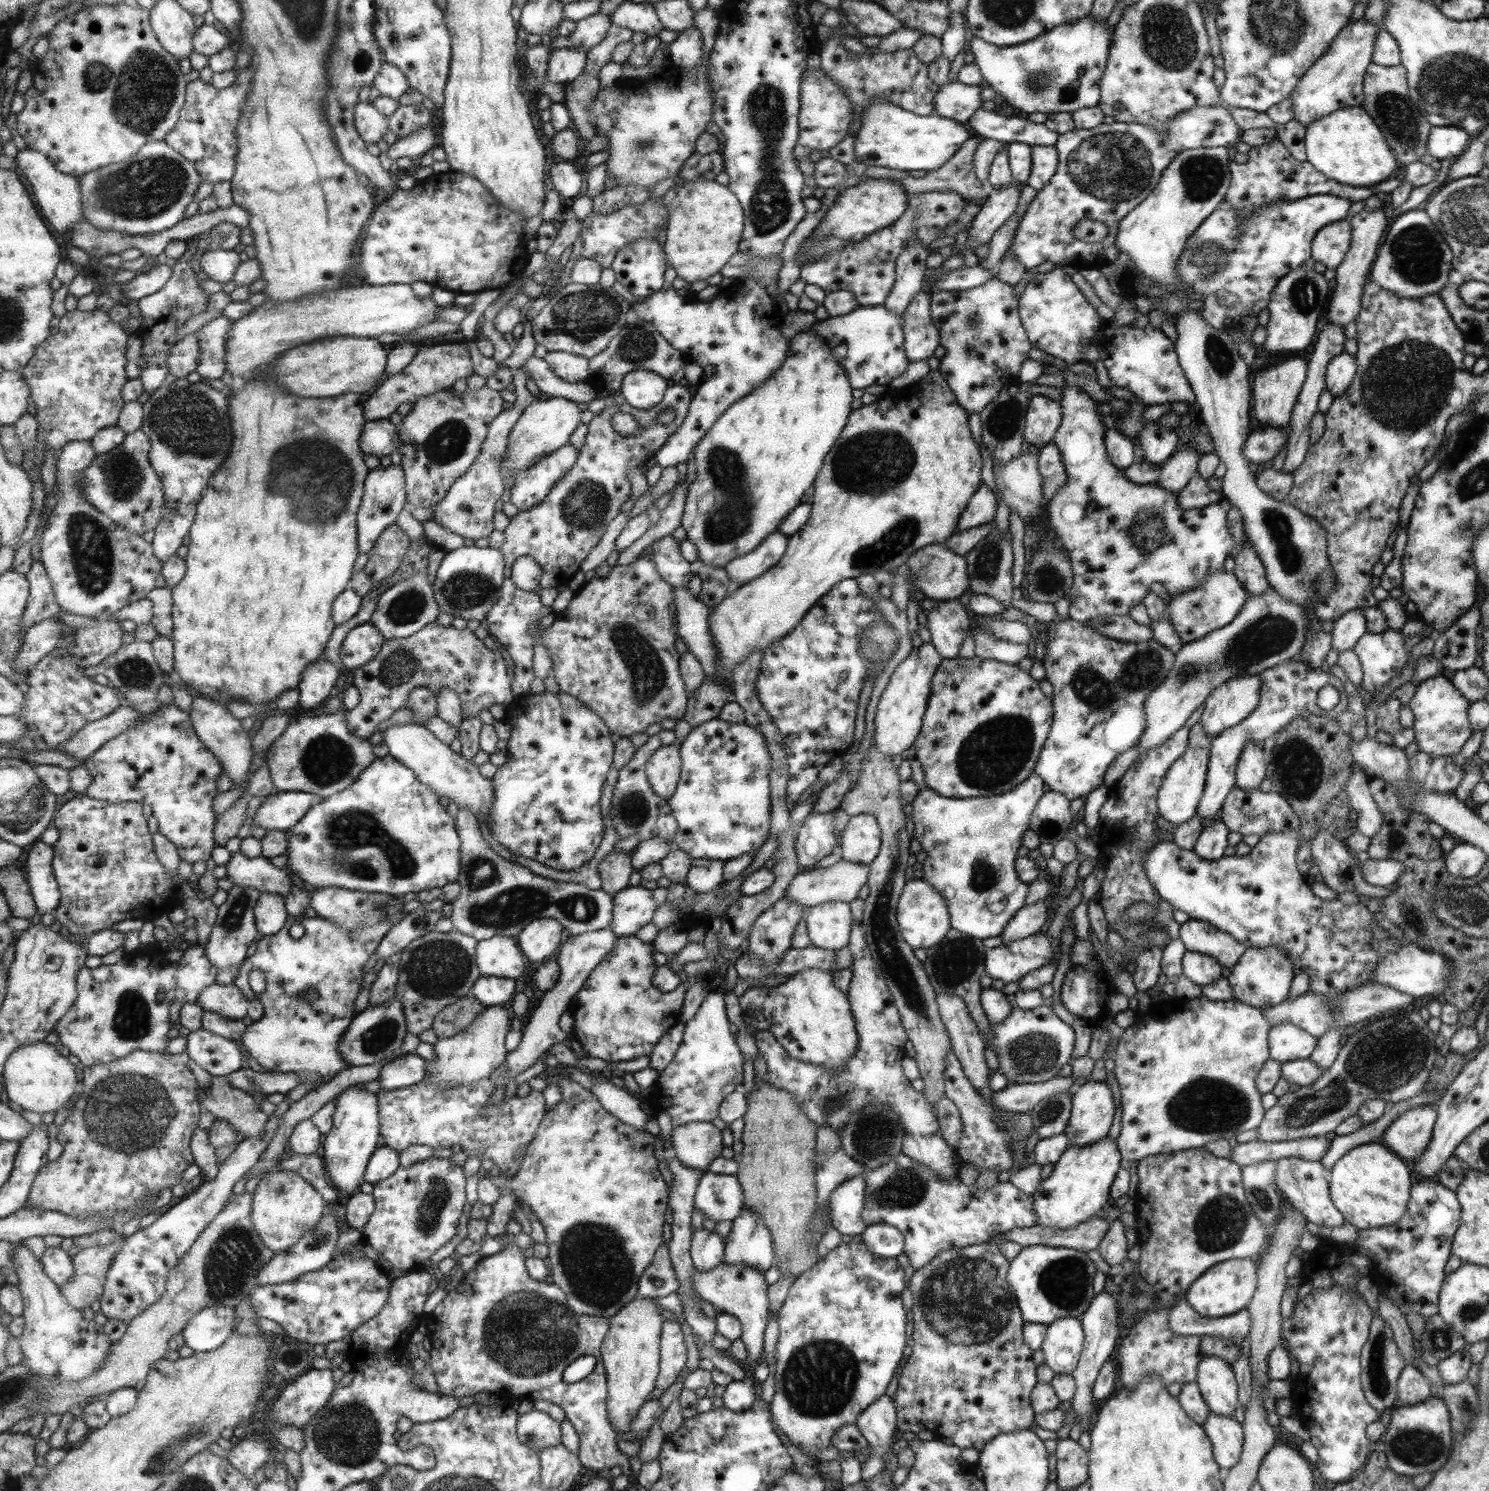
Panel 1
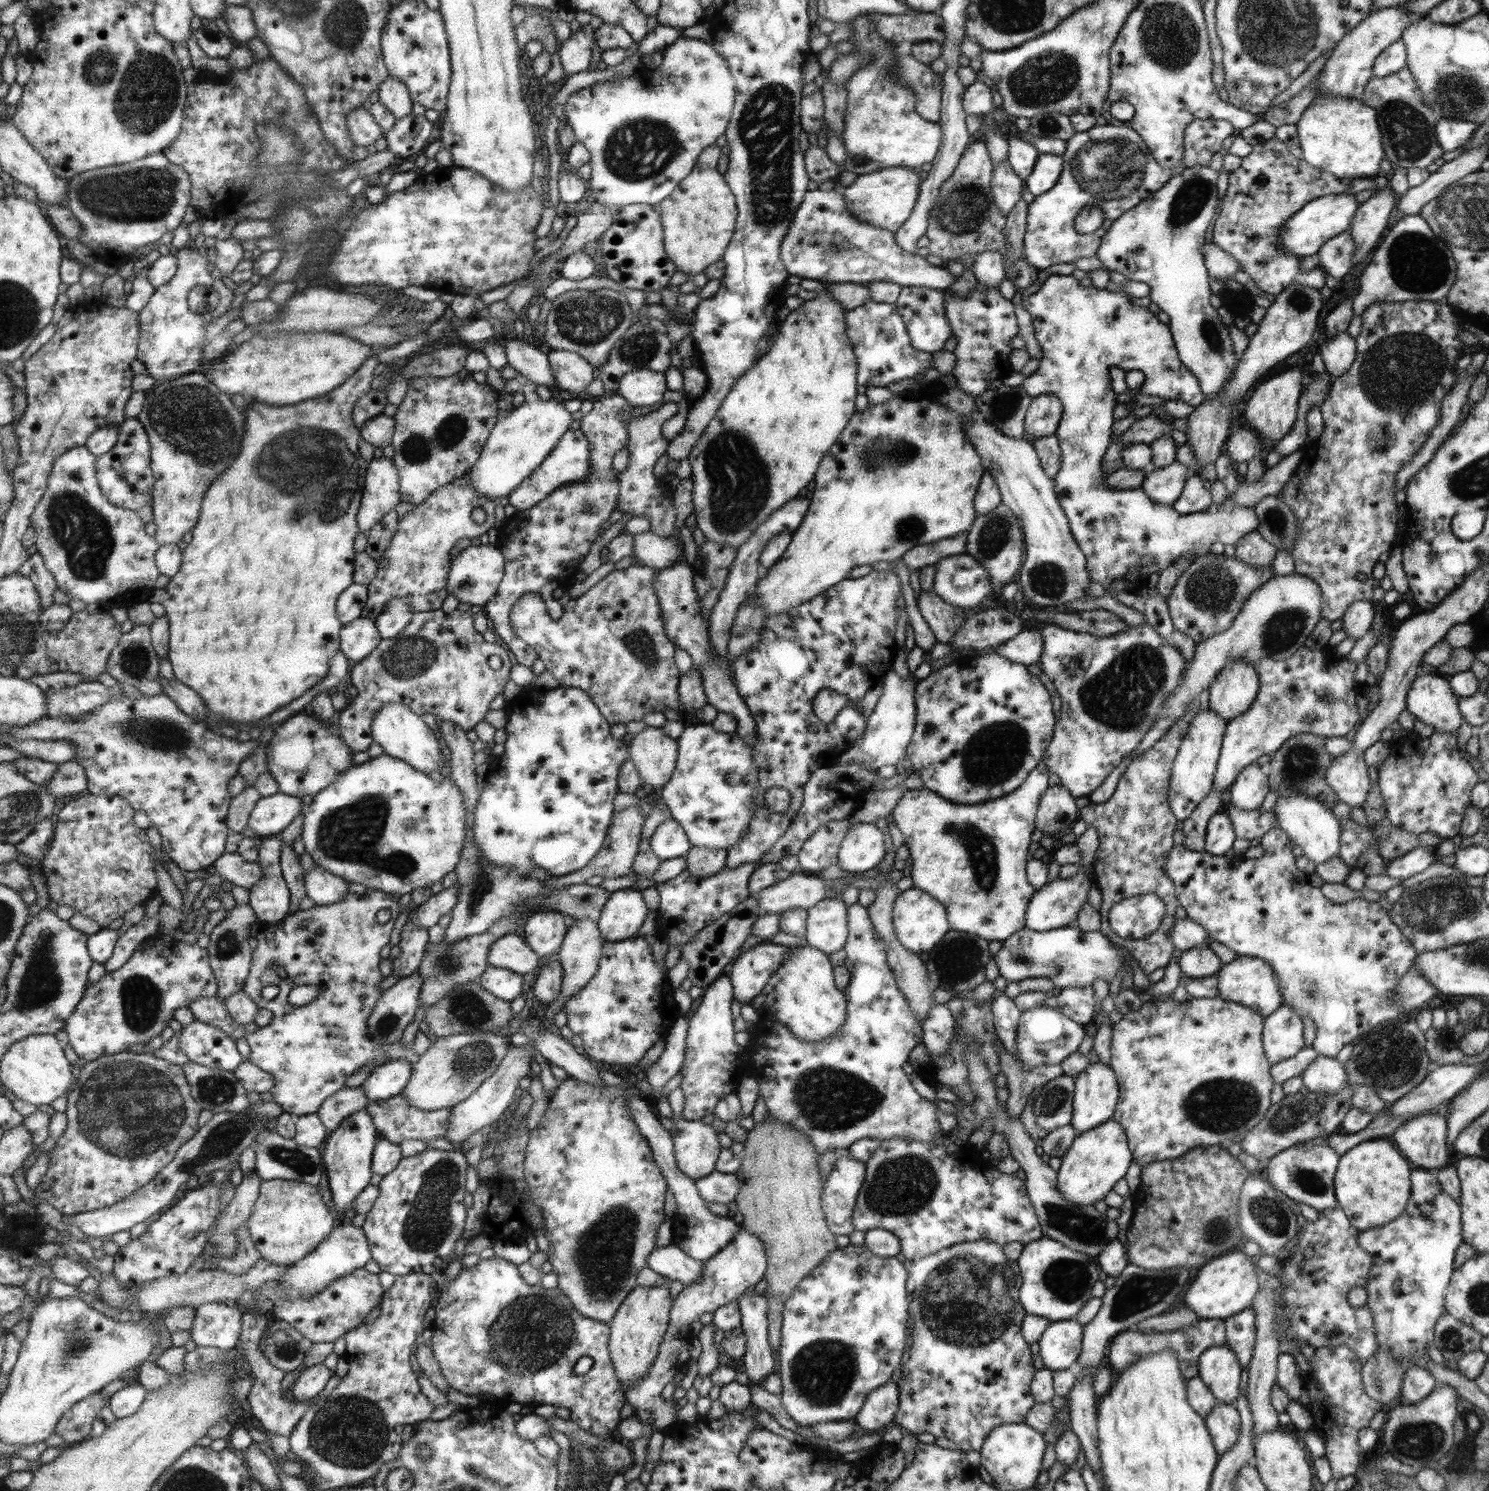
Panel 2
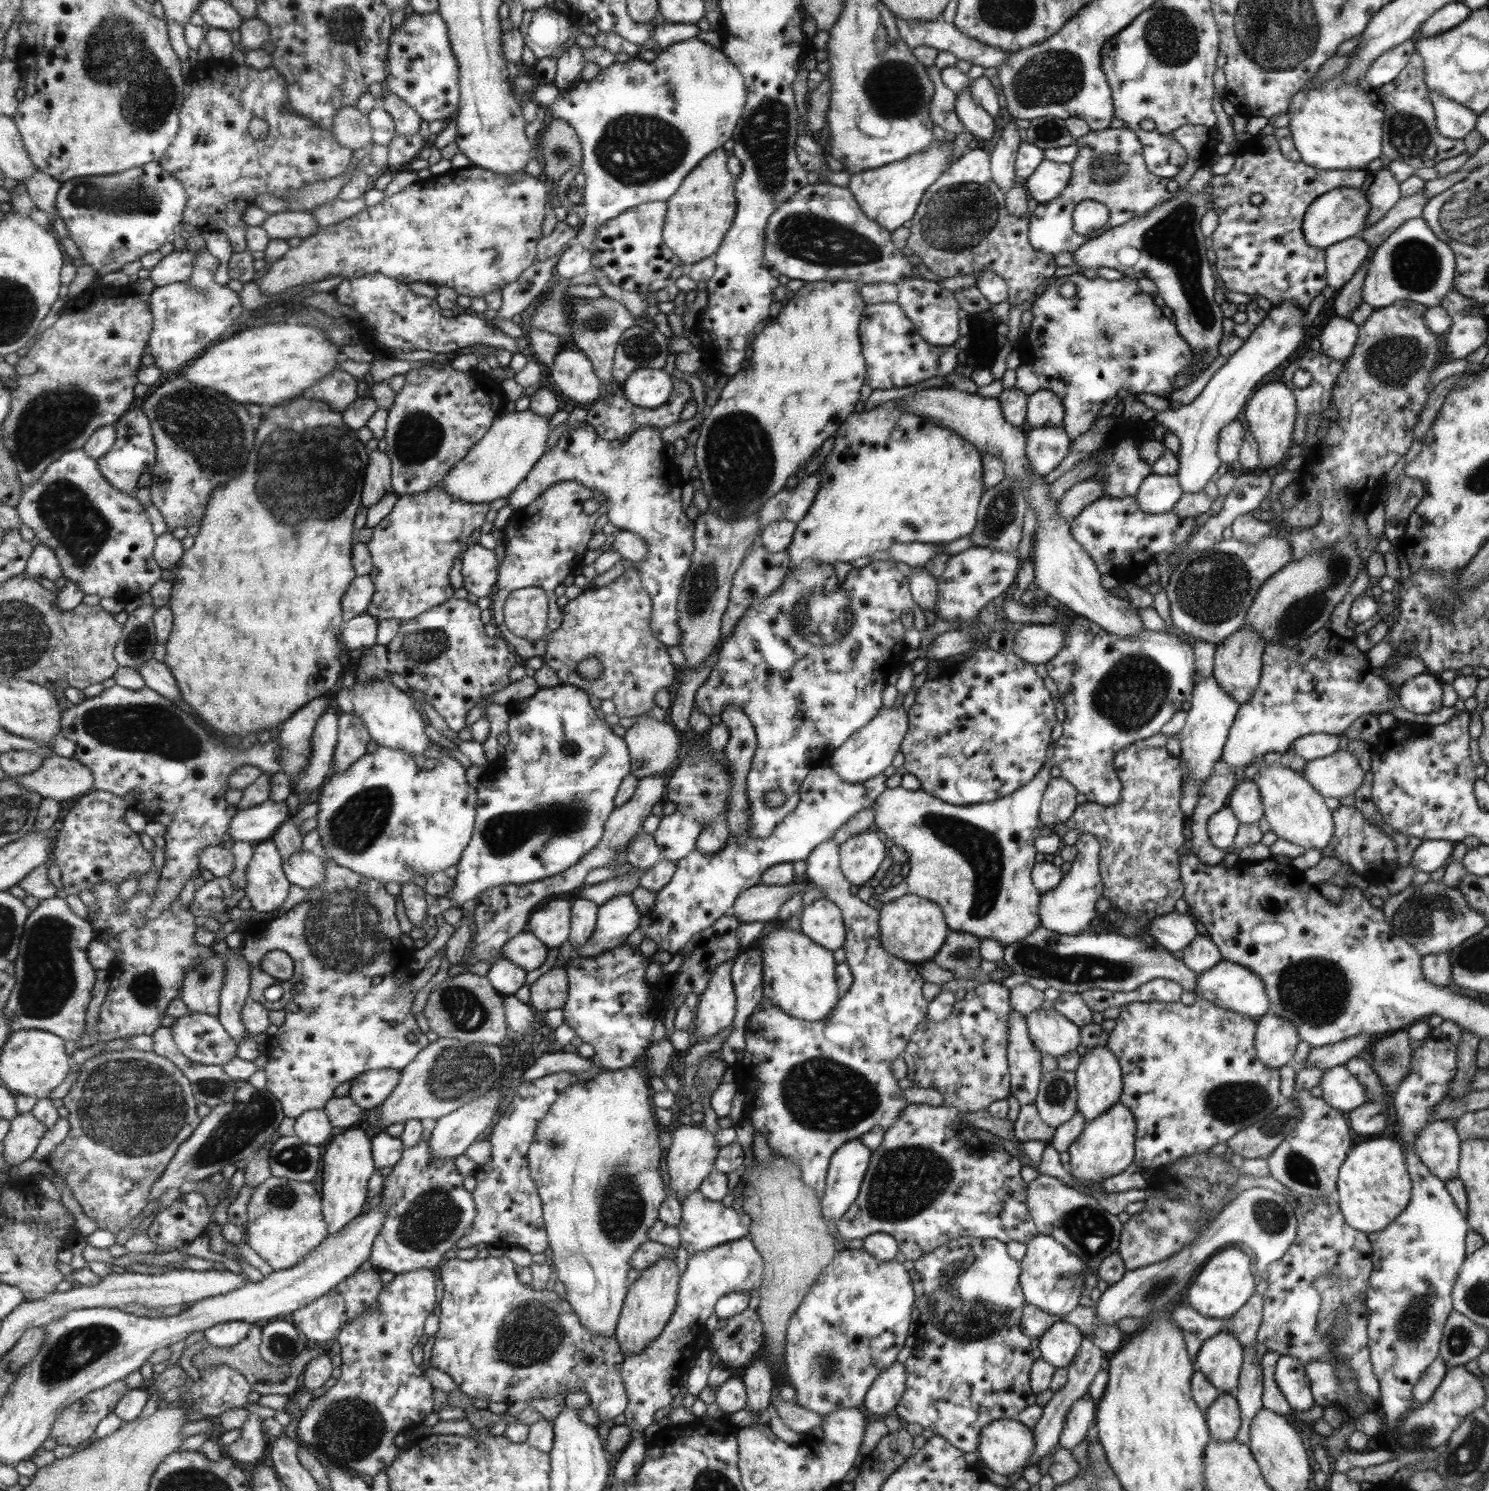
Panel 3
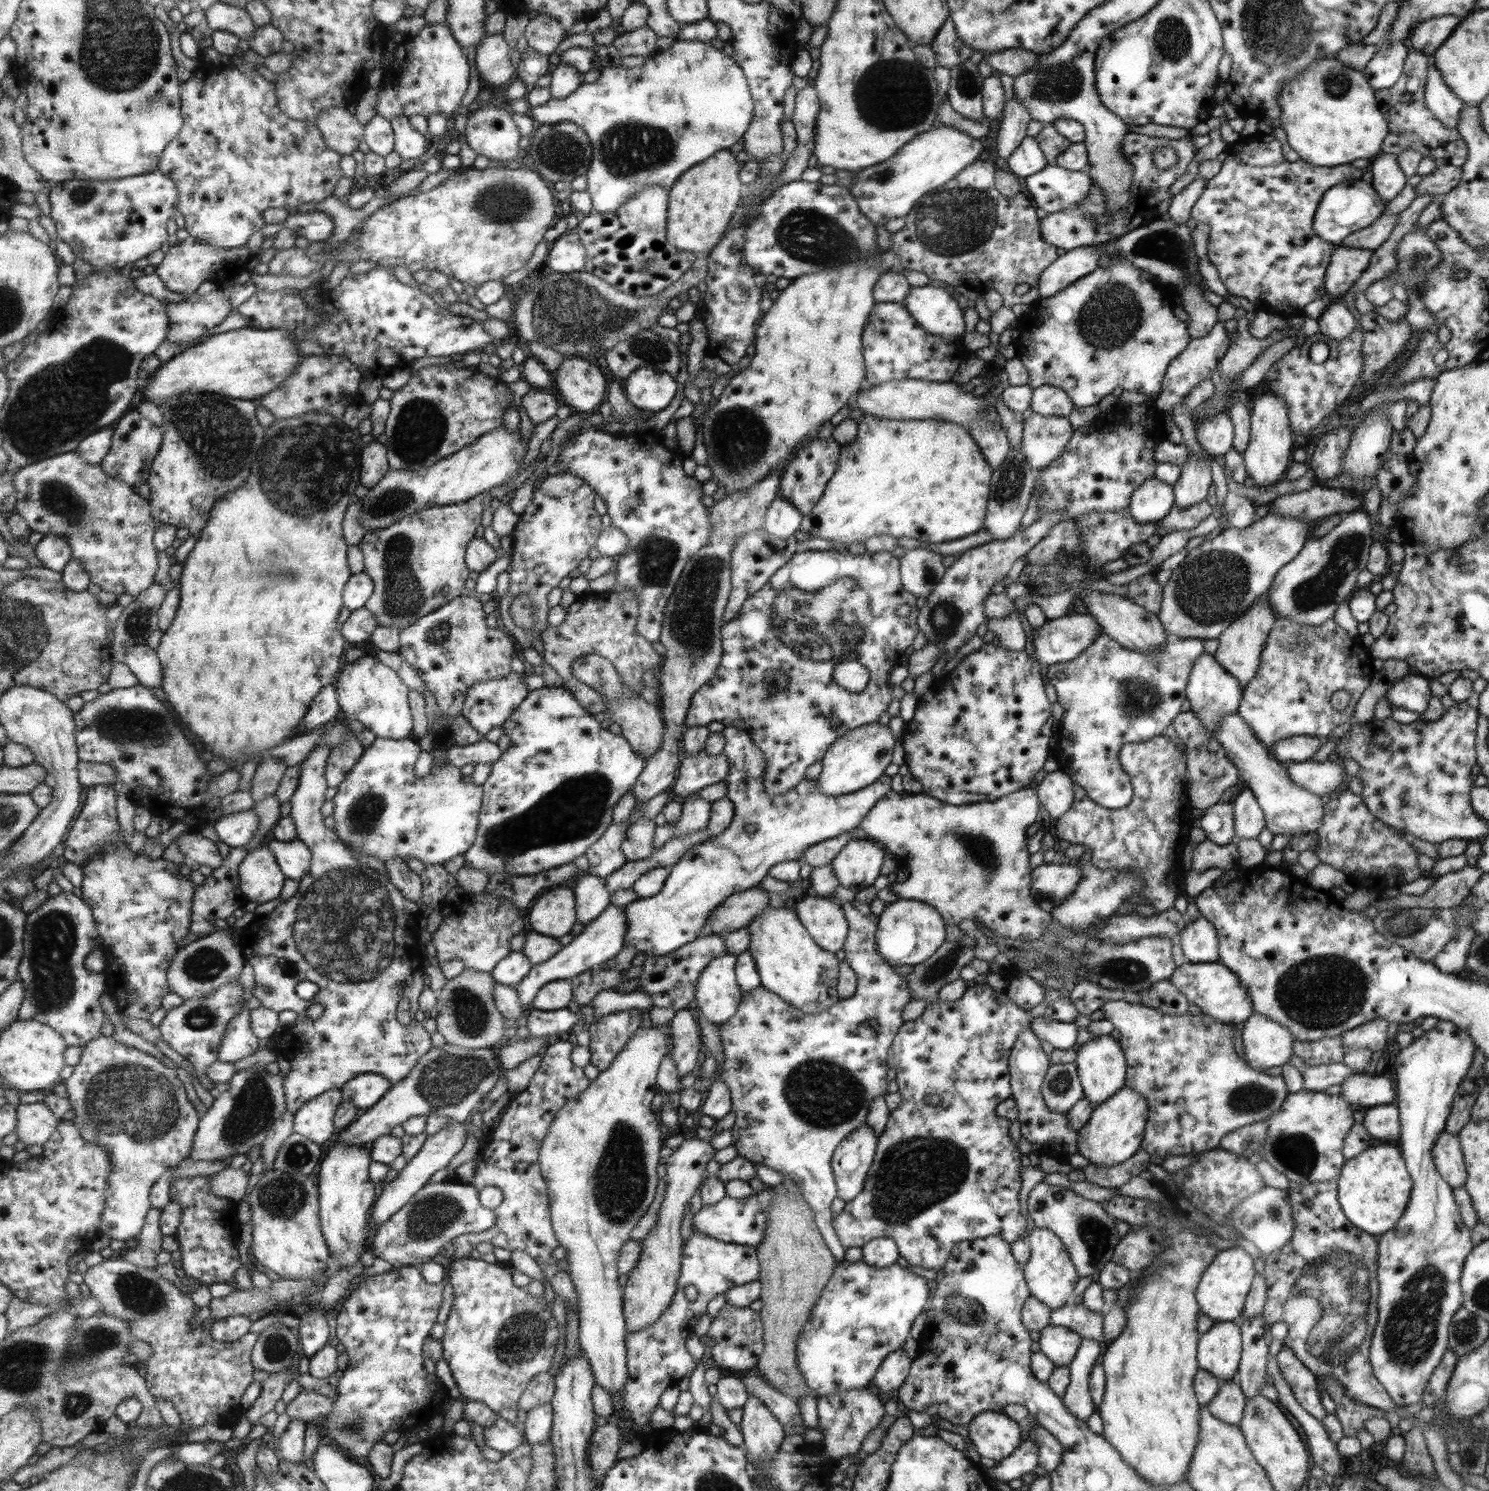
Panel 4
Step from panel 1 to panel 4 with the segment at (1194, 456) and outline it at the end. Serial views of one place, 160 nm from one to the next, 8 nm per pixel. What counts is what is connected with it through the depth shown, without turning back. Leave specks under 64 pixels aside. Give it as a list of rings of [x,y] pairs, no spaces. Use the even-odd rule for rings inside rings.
[[[1151,478],[1130,496],[1127,506],[1131,518],[1139,524],[1161,522],[1173,509],[1174,488],[1165,482]]]

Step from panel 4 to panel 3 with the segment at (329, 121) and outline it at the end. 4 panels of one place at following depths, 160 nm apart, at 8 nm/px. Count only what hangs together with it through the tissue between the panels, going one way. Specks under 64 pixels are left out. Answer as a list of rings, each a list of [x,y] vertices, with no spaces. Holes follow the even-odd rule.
[[[353,106],[339,111],[333,125],[335,138],[343,146],[359,150],[374,142],[374,128],[371,126],[369,115],[365,116]]]

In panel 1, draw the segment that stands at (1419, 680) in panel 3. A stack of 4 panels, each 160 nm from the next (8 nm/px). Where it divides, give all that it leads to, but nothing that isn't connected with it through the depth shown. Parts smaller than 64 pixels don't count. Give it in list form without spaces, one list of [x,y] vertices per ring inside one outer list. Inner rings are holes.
[[[1444,675],[1420,682],[1408,703],[1413,713],[1412,730],[1418,750],[1431,756],[1453,757],[1457,754],[1472,732],[1467,718],[1469,705],[1469,700],[1453,684],[1449,684]]]

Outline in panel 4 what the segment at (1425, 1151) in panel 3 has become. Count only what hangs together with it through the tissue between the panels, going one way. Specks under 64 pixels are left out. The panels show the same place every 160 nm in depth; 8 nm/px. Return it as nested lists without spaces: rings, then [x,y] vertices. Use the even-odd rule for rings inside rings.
[[[1443,1130],[1438,1134],[1430,1153],[1433,1155],[1435,1170],[1452,1188],[1465,1186],[1465,1159],[1457,1135]]]

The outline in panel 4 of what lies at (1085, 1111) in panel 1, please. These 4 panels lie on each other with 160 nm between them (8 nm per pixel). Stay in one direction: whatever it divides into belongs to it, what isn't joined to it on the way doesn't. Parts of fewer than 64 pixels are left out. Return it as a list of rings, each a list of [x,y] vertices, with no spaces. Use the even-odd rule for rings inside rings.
[[[1109,1034],[1099,1035],[1092,1038],[1089,1042],[1081,1045],[1076,1052],[1075,1069],[1082,1088],[1083,1097],[1087,1099],[1093,1107],[1102,1104],[1114,1096],[1119,1089],[1122,1089],[1126,1080],[1126,1059],[1122,1053],[1121,1046],[1111,1038]]]

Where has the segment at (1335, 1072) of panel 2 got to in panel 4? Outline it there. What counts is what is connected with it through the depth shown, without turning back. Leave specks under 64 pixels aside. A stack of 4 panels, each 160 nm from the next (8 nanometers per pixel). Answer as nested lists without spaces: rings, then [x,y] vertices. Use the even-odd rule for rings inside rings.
[[[1366,1071],[1345,1078],[1339,1084],[1338,1096],[1352,1108],[1360,1111],[1366,1107],[1393,1102],[1395,1090],[1389,1078]]]

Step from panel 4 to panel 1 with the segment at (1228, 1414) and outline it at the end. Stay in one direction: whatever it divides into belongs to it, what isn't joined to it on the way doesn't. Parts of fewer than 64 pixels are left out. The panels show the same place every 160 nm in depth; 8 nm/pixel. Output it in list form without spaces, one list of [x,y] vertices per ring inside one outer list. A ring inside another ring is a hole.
[[[1209,1414],[1202,1425],[1214,1447],[1214,1460],[1225,1473],[1239,1462],[1242,1453],[1242,1424],[1231,1418]]]

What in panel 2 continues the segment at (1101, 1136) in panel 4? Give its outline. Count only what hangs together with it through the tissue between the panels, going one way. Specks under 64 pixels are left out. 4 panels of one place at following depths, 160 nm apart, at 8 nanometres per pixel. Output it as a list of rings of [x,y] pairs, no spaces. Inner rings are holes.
[[[1111,1118],[1103,1125],[1082,1132],[1072,1140],[1056,1171],[1057,1190],[1067,1202],[1079,1206],[1092,1206],[1097,1200],[1103,1200],[1105,1194],[1123,1179],[1132,1160],[1133,1155],[1126,1142],[1125,1130]]]

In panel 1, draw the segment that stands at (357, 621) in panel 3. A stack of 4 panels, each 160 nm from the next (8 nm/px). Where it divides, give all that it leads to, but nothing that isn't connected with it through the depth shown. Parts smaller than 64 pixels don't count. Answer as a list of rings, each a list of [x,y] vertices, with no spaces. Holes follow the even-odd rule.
[[[369,620],[349,631],[343,640],[340,658],[344,667],[352,671],[369,664],[386,644],[383,633]]]

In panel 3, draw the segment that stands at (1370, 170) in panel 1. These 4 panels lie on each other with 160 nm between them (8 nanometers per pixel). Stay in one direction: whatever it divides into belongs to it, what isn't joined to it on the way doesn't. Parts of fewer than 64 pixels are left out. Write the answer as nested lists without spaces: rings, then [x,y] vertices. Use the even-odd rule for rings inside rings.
[[[1337,73],[1327,82],[1322,82],[1319,86],[1303,86],[1303,89],[1295,93],[1291,99],[1290,109],[1287,110],[1289,116],[1289,126],[1294,147],[1300,154],[1300,161],[1307,166],[1325,170],[1363,170],[1371,160],[1379,156],[1379,142],[1382,139],[1381,125],[1383,123],[1383,113],[1371,106],[1371,100],[1366,95],[1366,91],[1358,86],[1342,82],[1340,73]]]

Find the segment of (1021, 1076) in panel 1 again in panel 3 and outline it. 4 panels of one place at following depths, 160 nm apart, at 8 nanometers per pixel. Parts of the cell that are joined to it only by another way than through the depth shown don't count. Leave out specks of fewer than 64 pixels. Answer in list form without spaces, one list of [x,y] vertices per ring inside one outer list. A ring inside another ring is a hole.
[[[1035,1010],[1025,1018],[1031,1044],[1053,1058],[1075,1051],[1080,1044],[1080,1027],[1055,1010]]]

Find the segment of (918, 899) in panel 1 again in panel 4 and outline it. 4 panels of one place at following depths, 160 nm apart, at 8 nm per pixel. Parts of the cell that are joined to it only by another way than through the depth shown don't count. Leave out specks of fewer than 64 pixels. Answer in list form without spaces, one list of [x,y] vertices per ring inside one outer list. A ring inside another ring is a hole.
[[[896,899],[894,902],[886,903],[878,915],[875,946],[878,955],[891,967],[903,965],[915,967],[927,961],[939,947],[943,946],[943,938],[945,938],[945,924],[942,915],[927,903],[913,899]]]

